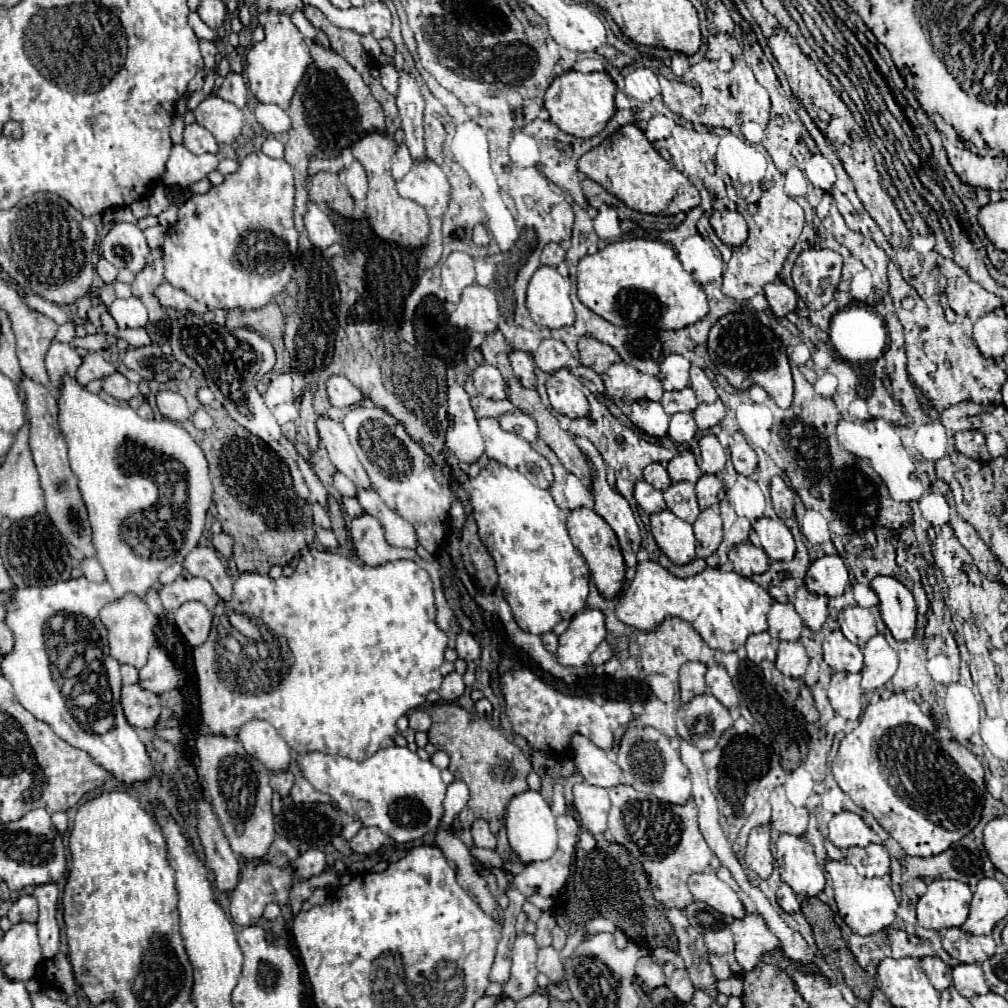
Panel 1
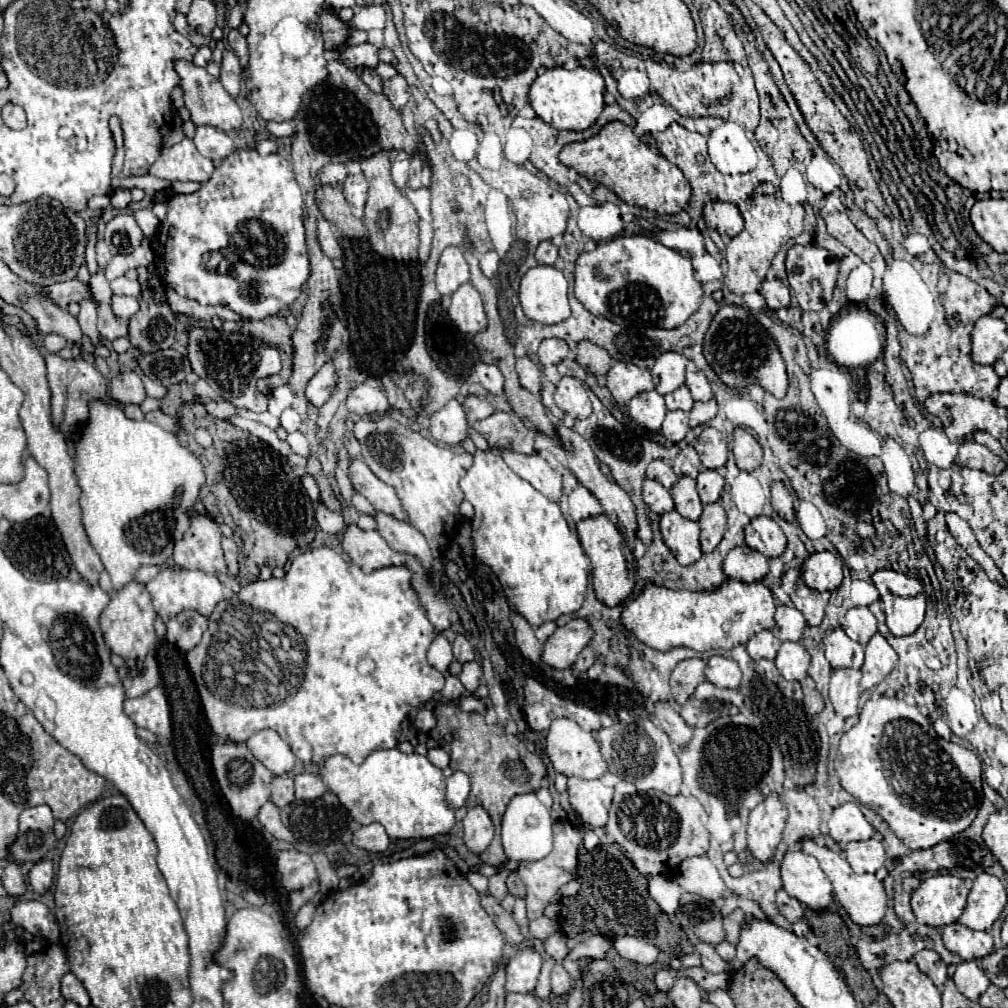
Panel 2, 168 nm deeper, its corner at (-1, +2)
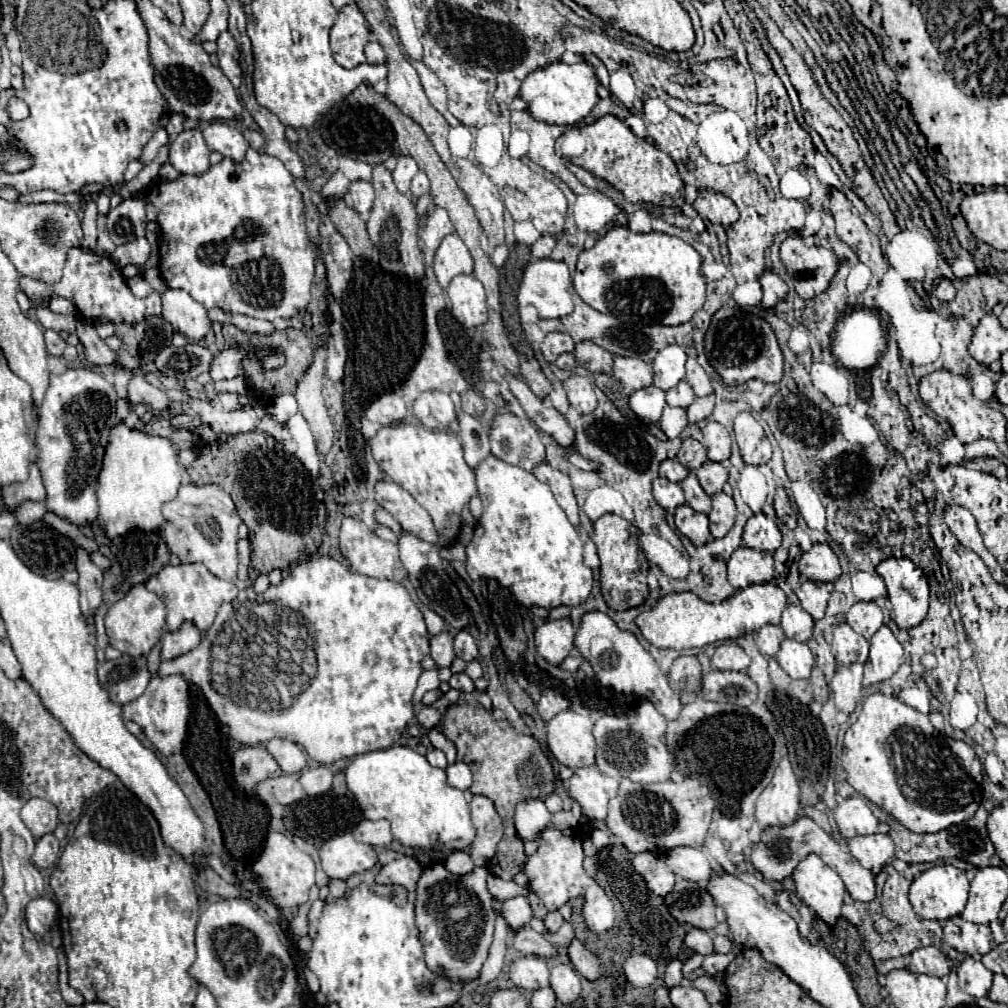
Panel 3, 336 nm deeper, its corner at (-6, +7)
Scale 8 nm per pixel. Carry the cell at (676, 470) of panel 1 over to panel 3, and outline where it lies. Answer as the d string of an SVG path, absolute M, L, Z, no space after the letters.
M685 439L683 441L683 445L681 445L681 449L679 449L679 453L677 453L677 461L681 463L681 465L685 465L685 467L689 467L691 471L695 471L695 469L699 469L703 463L707 463L709 459L707 459L707 451L703 449L703 445L699 443L699 441L695 441L695 439Z

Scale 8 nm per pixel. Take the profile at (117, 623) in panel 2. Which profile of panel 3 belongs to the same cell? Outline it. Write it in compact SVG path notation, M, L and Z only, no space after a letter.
M135 585L123 599L113 603L105 615L105 629L109 637L109 645L119 649L129 657L143 657L147 655L153 645L159 643L163 627L165 627L165 603L143 585Z

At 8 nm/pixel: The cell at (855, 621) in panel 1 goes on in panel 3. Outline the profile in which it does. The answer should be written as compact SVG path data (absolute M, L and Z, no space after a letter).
M859 601L845 613L845 621L851 625L855 633L863 635L865 639L871 639L875 631L883 625L883 613L873 601L869 603Z

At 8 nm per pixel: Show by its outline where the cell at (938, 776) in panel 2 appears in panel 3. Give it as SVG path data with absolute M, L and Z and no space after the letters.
M883 693L869 695L861 707L859 719L847 729L843 769L847 771L847 783L853 789L865 795L871 803L885 809L913 833L937 833L949 825L971 819L983 795L983 767L973 747L965 741L957 741L935 731L927 715L901 703L897 697Z

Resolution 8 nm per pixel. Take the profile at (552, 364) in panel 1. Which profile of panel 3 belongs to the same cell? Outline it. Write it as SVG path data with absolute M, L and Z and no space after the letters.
M549 333L541 343L543 357L549 363L553 363L561 353L571 353L573 347L575 347L575 343L567 333Z

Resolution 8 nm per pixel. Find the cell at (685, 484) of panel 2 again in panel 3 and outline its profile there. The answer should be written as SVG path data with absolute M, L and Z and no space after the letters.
M689 473L685 477L685 481L681 481L681 487L683 487L683 493L685 493L685 499L687 499L689 507L693 507L699 513L709 513L711 511L711 497L701 489L695 473Z

